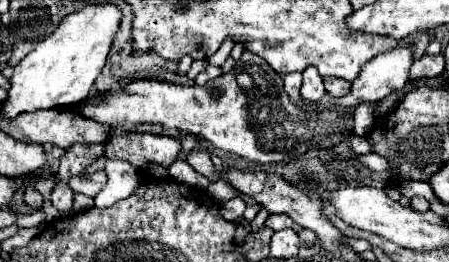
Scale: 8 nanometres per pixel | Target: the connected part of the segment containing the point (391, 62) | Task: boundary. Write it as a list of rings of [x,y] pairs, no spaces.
[[[399,46],[399,48],[391,48],[383,54],[377,54],[375,58],[371,58],[359,72],[359,76],[353,82],[353,88],[347,96],[343,98],[331,98],[331,94],[325,94],[323,98],[323,106],[333,106],[335,102],[339,102],[339,106],[347,106],[347,108],[355,108],[361,100],[369,100],[369,102],[379,102],[383,98],[387,98],[391,92],[401,90],[405,86],[405,82],[409,80],[409,68],[413,64],[413,48],[411,46]]]

